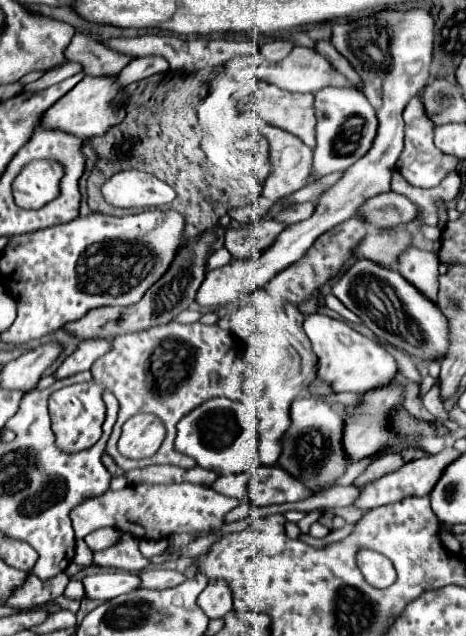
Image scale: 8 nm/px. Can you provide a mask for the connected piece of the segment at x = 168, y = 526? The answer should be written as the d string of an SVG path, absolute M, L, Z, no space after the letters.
M180 483L180 485L128 485L122 491L104 493L80 503L70 511L72 529L76 539L84 539L88 533L100 527L114 527L122 533L130 533L138 539L160 539L174 533L198 533L216 529L224 523L224 515L238 507L240 501L216 493L212 487Z

